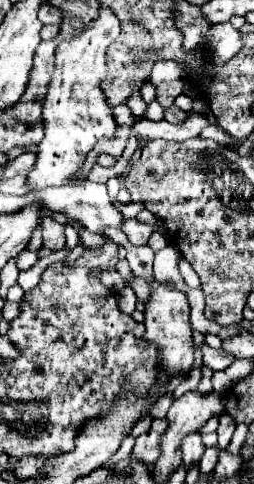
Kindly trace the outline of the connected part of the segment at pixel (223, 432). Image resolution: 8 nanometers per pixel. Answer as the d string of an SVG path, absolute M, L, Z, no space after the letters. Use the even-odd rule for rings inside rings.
M224 412L218 420L220 420L220 426L218 426L218 430L216 430L216 434L218 434L218 448L224 450L224 448L230 444L230 440L232 440L232 434L234 434L236 422L234 422L232 416L226 414L226 412Z

